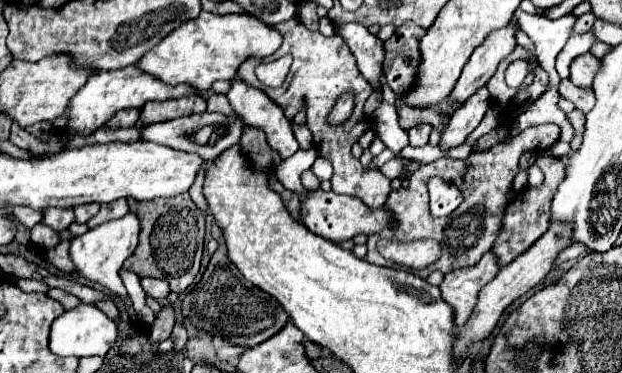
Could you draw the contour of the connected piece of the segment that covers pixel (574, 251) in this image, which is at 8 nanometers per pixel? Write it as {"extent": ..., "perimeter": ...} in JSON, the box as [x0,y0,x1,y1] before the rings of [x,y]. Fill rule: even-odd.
{"extent":[553,243,586,268],"perimeter":[[[573,243],[568,248],[566,248],[558,254],[557,259],[555,260],[555,262],[553,262],[553,268],[558,267],[563,262],[568,261],[570,259],[578,258],[585,253],[586,248],[583,244]]]}

